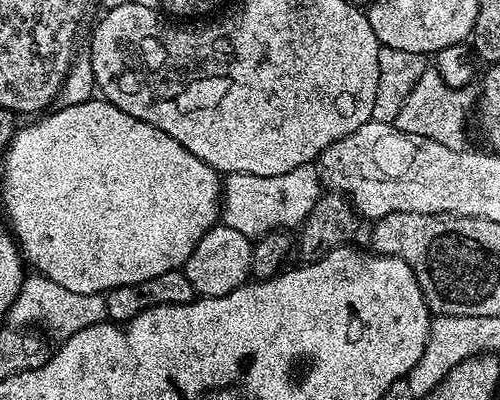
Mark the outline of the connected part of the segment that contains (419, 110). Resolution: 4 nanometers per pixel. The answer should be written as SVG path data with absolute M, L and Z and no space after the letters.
M429 66L412 88L411 94L404 100L393 123L403 133L422 135L423 138L442 143L443 146L463 150L466 147L465 115L468 112L470 115L476 107L478 98L479 90L474 83L455 89L445 82L436 67Z

